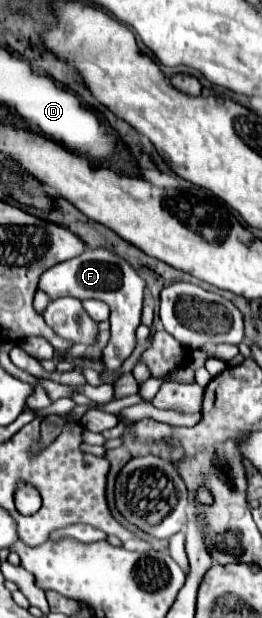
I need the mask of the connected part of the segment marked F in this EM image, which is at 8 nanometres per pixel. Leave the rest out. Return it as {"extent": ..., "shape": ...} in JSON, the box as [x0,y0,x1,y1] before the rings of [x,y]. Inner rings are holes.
{"extent":[37,249,145,371],"shape":[[[85,249],[79,257],[63,261],[39,277],[37,289],[47,293],[49,299],[75,297],[75,299],[101,299],[111,307],[111,337],[103,349],[103,363],[109,371],[121,367],[121,363],[135,349],[135,331],[141,325],[141,303],[145,293],[145,281],[135,269],[117,253],[107,249]]]}

